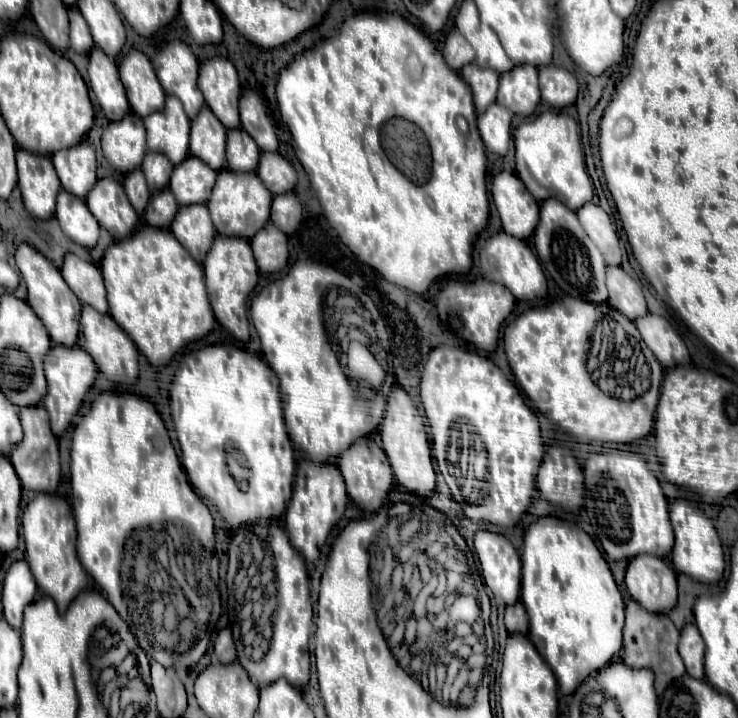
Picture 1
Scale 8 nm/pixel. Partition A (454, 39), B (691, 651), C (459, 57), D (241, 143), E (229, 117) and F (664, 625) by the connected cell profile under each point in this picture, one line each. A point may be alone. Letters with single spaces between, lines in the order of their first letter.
A C
B
D
E
F

